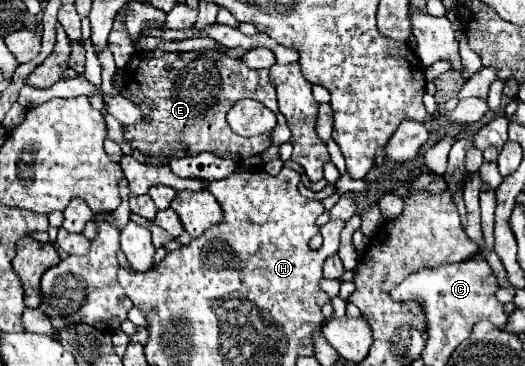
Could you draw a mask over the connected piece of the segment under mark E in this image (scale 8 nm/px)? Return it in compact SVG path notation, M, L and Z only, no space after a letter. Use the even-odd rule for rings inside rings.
M163 49L135 53L123 69L123 81L141 107L143 115L151 121L139 123L125 129L125 137L145 155L163 155L167 159L213 153L217 157L233 159L243 163L247 157L263 153L269 145L283 145L291 133L283 113L277 107L275 87L269 81L267 69L253 71L243 61L231 59L229 55L215 49L199 49L187 53L169 53ZM239 99L255 99L277 115L277 127L271 135L239 137L231 133L227 123L227 111Z

